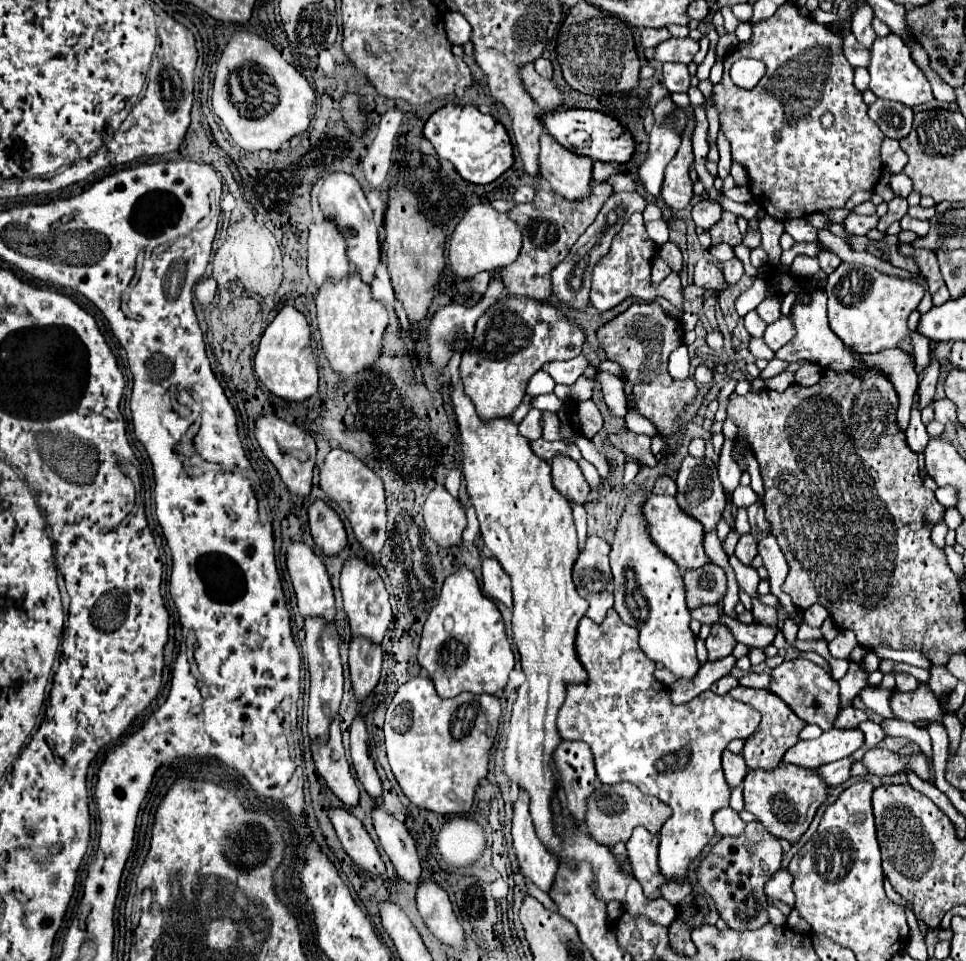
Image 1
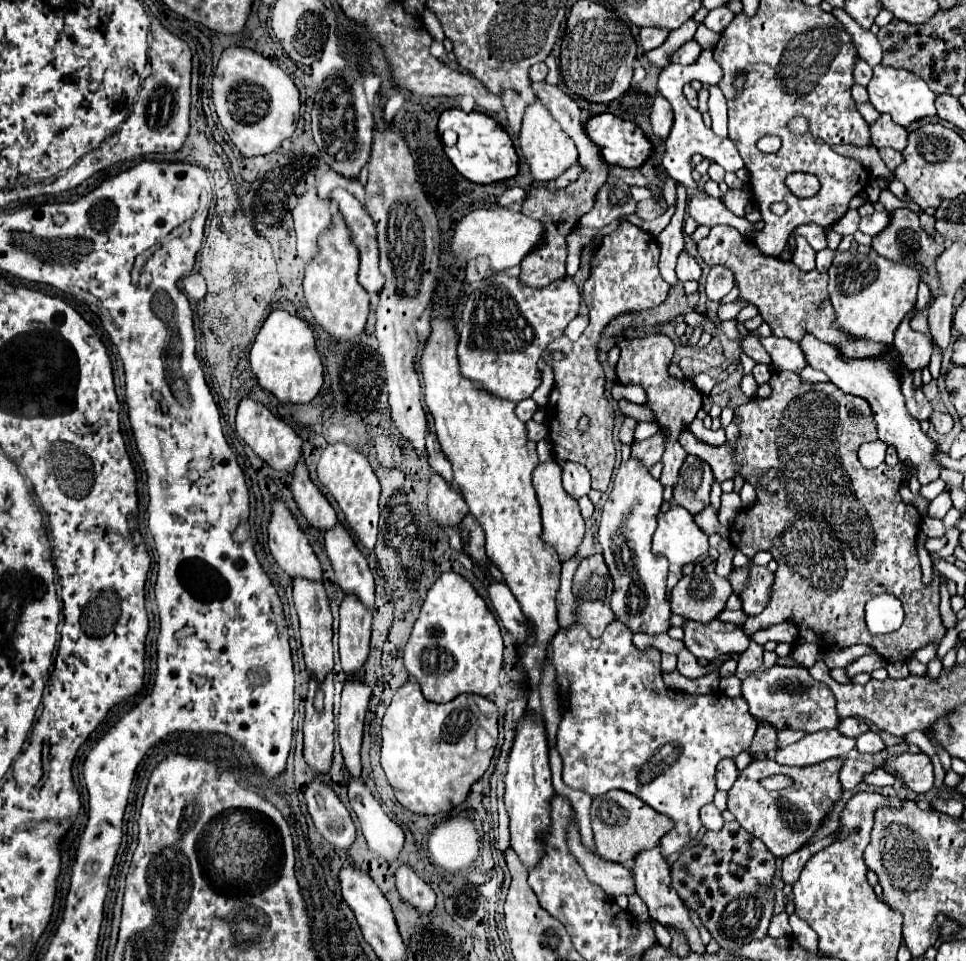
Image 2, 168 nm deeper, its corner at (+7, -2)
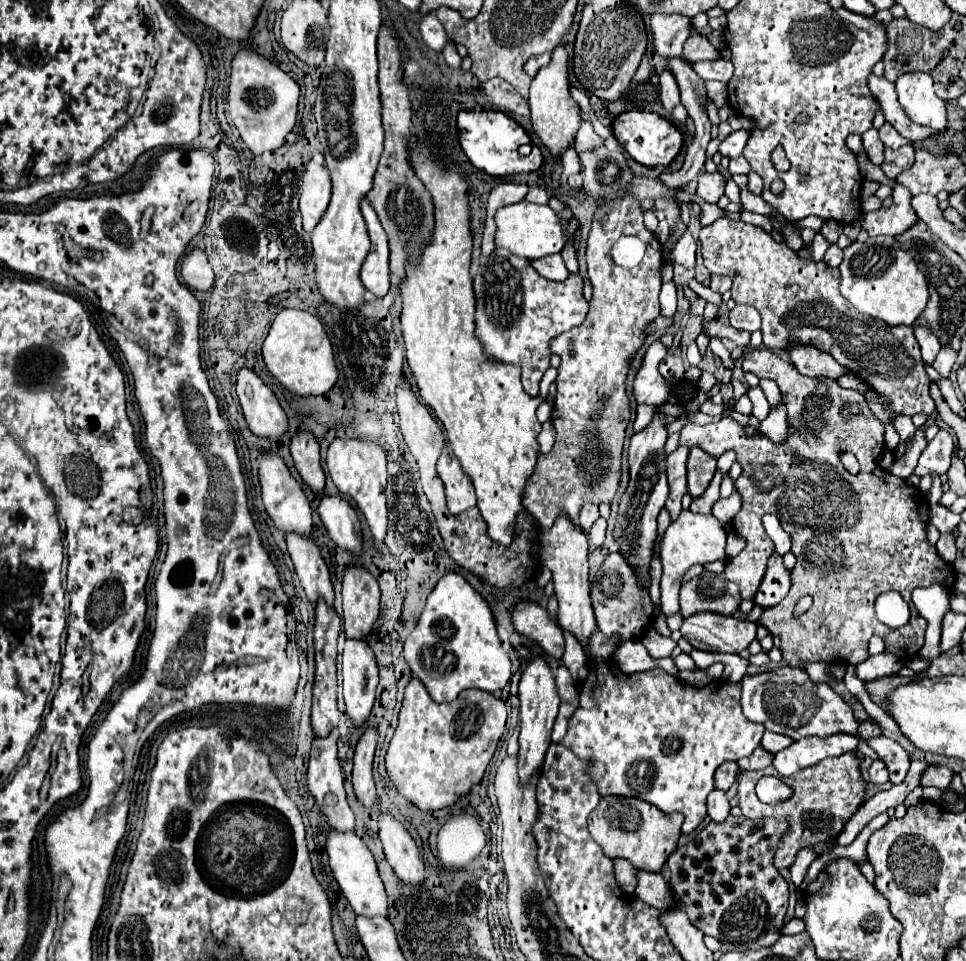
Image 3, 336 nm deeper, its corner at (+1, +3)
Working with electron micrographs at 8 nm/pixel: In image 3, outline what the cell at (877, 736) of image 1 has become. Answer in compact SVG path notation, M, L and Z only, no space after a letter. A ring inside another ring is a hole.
M888 736L868 738L866 744L886 762L890 782L892 782L892 784L900 784L906 777L908 768L910 768L908 752L906 752L896 740L892 740L892 738L888 738Z

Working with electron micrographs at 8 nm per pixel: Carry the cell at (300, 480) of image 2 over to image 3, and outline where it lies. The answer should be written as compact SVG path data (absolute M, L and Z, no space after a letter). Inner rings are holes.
M298 432L290 442L290 454L304 484L316 494L324 494L326 476L320 466L320 446L310 432Z

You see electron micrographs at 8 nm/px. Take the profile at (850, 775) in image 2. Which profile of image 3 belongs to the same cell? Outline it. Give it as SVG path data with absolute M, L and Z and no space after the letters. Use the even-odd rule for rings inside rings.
M874 760L872 766L868 768L868 774L870 774L872 784L884 784L884 782L888 782L888 770L886 770L886 764L882 760Z

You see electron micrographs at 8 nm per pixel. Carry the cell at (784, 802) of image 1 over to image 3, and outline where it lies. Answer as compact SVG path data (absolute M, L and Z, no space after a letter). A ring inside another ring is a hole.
M846 752L842 756L836 756L832 760L818 762L814 766L808 766L794 776L782 776L780 780L792 788L792 796L778 802L778 804L764 804L756 796L756 782L760 780L760 770L742 772L738 778L738 806L746 818L776 818L788 822L788 832L780 838L778 850L774 856L776 868L790 868L792 860L796 858L796 852L806 846L818 846L824 848L824 844L840 834L846 820L862 806L864 802L864 780L860 776L858 758L854 752Z

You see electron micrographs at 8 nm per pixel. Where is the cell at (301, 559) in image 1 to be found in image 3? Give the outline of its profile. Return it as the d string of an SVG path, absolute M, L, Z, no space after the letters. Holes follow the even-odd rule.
M264 454L260 460L260 484L262 484L262 502L264 508L268 512L268 516L272 518L274 526L284 534L298 534L302 538L310 538L312 536L312 508L308 498L304 496L300 484L292 478L290 470L286 468L284 460L278 454Z

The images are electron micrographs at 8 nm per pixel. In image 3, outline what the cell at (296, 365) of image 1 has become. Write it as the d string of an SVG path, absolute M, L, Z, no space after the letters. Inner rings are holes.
M284 308L276 314L272 328L262 344L262 358L268 372L296 396L326 394L338 378L328 334L322 322L306 310Z

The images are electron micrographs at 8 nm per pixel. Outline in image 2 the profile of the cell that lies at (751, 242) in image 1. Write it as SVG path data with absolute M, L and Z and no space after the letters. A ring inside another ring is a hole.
M728 189L728 193L724 195L722 201L724 201L726 208L732 211L734 215L742 217L744 215L744 205L748 203L748 199L750 197L748 197L746 191L742 191L742 189Z

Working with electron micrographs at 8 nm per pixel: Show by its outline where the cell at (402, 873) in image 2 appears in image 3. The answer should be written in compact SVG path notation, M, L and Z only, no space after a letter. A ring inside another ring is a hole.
M384 814L380 822L380 840L384 844L384 854L396 876L400 876L406 884L422 884L424 882L424 862L418 856L416 842L406 832L406 828Z

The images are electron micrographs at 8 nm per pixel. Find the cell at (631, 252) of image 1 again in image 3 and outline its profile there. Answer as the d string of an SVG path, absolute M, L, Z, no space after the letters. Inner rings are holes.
M634 196L616 198L612 202L604 202L592 222L592 230L588 234L588 276L592 282L592 300L590 310L582 326L572 328L560 336L556 336L550 346L552 352L560 356L558 378L556 378L556 400L554 400L554 414L552 424L556 428L556 444L550 454L540 454L536 464L536 472L524 490L524 506L528 512L538 520L542 528L550 528L560 512L566 512L574 522L578 518L578 510L584 500L594 504L598 502L612 502L614 492L620 482L620 458L622 458L622 444L624 444L624 430L630 420L630 406L626 396L626 372L628 372L628 358L642 346L642 330L650 320L660 314L660 286L662 276L660 268L664 264L662 244L644 226L640 202Z

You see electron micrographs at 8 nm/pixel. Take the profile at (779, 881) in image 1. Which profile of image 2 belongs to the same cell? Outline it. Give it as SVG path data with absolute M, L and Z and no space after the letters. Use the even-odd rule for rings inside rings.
M828 835L828 837L824 837L824 839L816 841L816 843L810 843L810 845L798 849L796 853L788 855L788 857L784 859L784 865L782 865L782 879L784 879L784 883L790 883L790 885L796 883L796 879L800 877L806 861L808 861L814 853L818 853L818 851L826 849L830 843L834 843L834 839L836 839L836 837Z

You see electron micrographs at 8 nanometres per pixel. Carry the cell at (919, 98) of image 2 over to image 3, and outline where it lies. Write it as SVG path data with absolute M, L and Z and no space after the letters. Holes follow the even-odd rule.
M908 72L896 80L898 102L906 116L928 128L946 128L946 104L934 92L934 80L926 72Z

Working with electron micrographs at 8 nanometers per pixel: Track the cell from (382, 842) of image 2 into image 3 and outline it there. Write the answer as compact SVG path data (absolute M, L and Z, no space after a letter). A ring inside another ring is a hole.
M370 728L362 734L356 754L354 754L354 770L352 770L352 784L358 800L364 804L364 808L374 810L376 806L376 786L372 778L372 760L374 760L374 750L376 750L376 730Z

